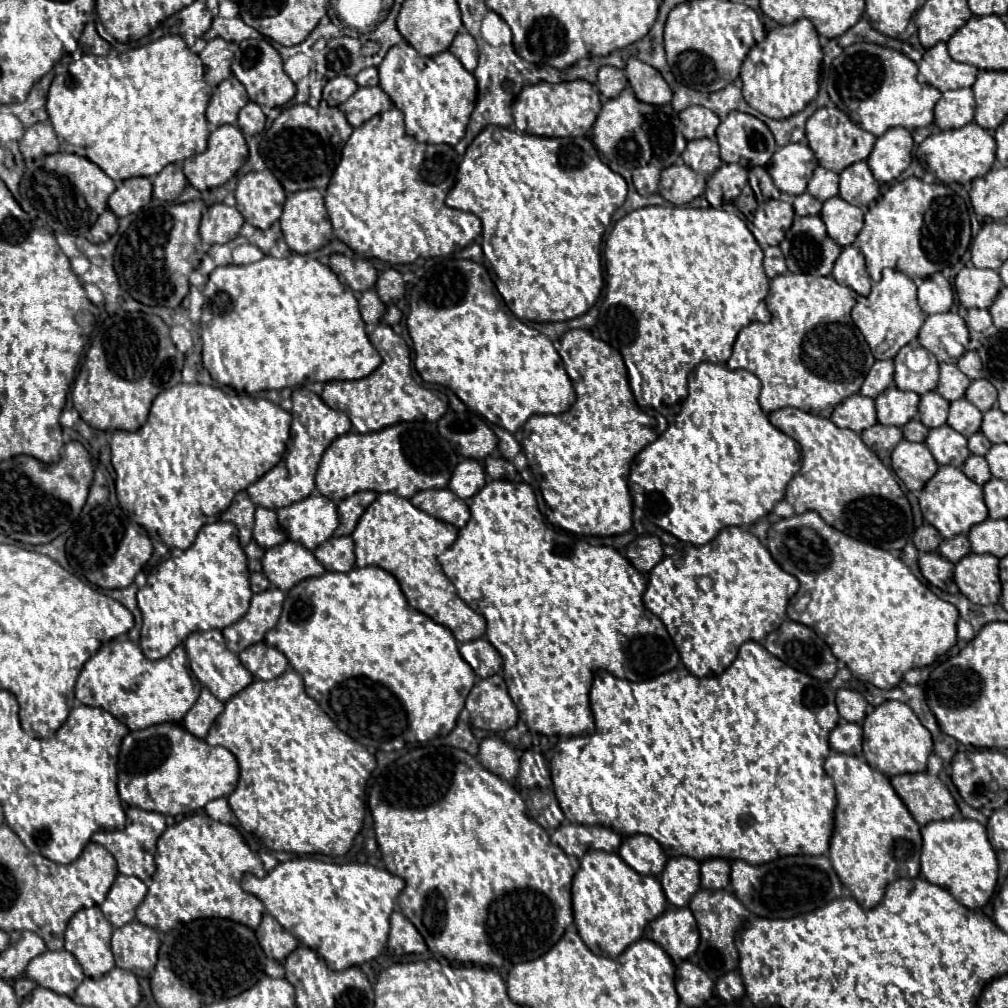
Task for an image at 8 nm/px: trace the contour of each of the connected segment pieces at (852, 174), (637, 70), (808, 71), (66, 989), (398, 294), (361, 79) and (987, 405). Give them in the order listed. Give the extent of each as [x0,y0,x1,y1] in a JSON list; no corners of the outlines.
[[840,162,878,208],[626,58,672,104],[739,18,822,118],[26,950,84,996],[376,268,404,306],[356,68,378,86],[966,378,996,412]]

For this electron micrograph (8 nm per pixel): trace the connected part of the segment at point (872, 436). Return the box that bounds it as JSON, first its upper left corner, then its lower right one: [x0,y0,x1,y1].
[862,424,902,466]

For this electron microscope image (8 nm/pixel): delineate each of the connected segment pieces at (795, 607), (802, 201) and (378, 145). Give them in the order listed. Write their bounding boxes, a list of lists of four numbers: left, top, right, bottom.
[[768,512,958,690],[794,192,822,216],[324,108,482,264]]

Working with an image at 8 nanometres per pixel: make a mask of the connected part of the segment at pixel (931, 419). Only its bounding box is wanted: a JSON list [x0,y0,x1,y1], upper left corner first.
[918,392,950,428]

